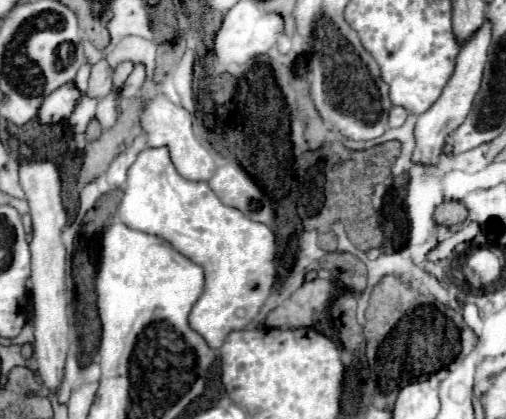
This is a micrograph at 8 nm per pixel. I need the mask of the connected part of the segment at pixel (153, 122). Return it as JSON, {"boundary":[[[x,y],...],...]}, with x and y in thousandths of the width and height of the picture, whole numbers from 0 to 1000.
{"boundary":[[[304,224],[289,243],[289,263],[277,272],[277,296],[292,325],[296,353],[328,348],[336,358],[336,382],[344,387],[344,401],[352,406],[352,415],[360,415],[360,425],[368,425],[375,434],[407,434],[419,425],[419,415],[427,406],[423,372],[383,325],[379,277],[372,263],[340,248],[324,224]]]}

